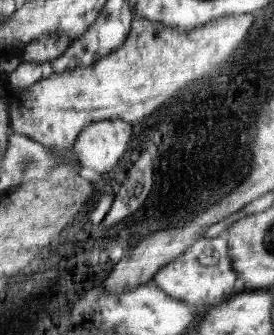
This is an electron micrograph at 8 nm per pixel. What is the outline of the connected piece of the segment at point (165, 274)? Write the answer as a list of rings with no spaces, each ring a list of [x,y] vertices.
[[[203,236],[185,249],[183,254],[161,266],[153,275],[151,284],[159,287],[169,297],[194,307],[216,306],[226,302],[242,289],[239,276],[233,270],[233,260],[231,260],[227,244],[229,242],[219,236],[217,238]]]

